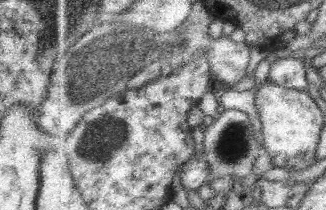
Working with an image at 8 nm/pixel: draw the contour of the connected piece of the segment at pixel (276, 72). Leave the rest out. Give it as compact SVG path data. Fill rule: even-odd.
M280 58L271 66L269 78L273 82L290 89L309 90L307 65L300 58Z

